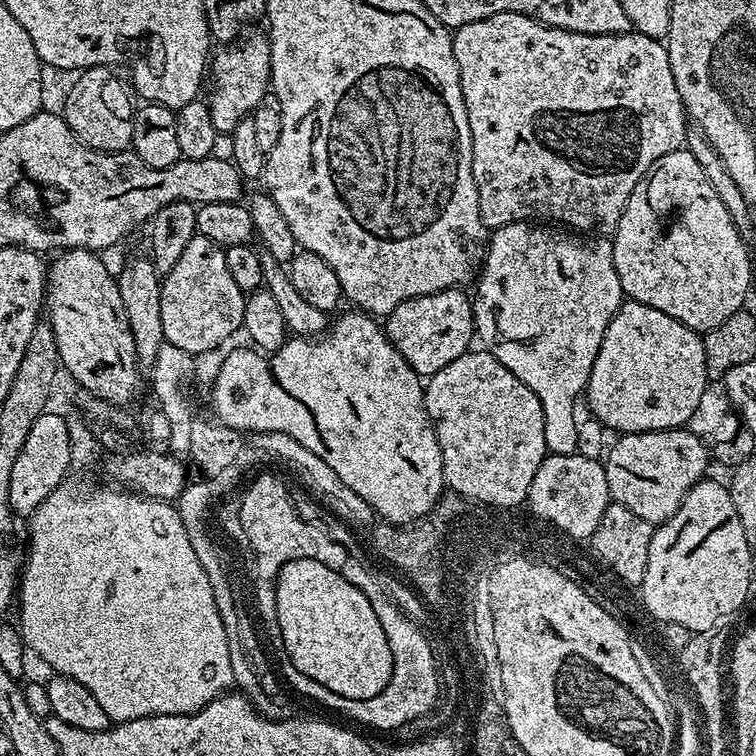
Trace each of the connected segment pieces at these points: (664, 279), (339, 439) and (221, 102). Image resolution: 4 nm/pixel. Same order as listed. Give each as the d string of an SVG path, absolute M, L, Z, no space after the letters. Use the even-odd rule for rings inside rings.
M684 146L676 148L670 154L662 154L662 158L658 158L658 162L654 162L654 166L650 166L648 173L638 182L638 186L634 186L634 190L626 202L626 210L611 237L614 266L618 270L618 278L622 282L625 297L646 306L654 306L654 310L662 310L662 314L670 314L670 318L682 322L682 326L686 326L690 330L701 334L709 332L714 326L726 322L726 318L730 318L730 314L739 312L745 307L744 299L747 298L748 287L752 284L752 256L748 253L742 237L744 237L742 232L736 228L726 206L715 194L710 179L706 178L706 173L698 164L697 158L694 158L694 155Z
M363 310L348 311L352 312L341 311L331 321L328 331L319 338L288 338L284 341L284 345L275 351L280 356L280 360L276 360L276 376L280 376L280 384L284 384L284 388L292 392L292 400L296 400L296 408L292 408L296 416L288 416L288 424L284 424L284 432L302 446L306 446L306 450L312 450L314 454L322 458L323 462L326 462L326 465L330 466L331 470L334 470L339 478L342 478L343 482L354 490L354 493L366 500L381 521L408 525L413 523L414 518L426 517L428 512L435 507L440 493L446 487L442 450L438 446L433 421L429 420L428 411L424 405L424 384L421 376L410 366L410 362L406 362L406 358L402 358L402 354L398 354L398 350L388 341L388 333L369 313Z
M263 31L256 32L249 40L241 39L239 42L233 42L227 46L219 49L220 53L213 55L210 60L210 84L212 80L212 100L210 99L210 118L213 119L213 124L216 127L217 133L231 134L233 130L238 126L238 122L242 122L246 117L256 109L256 107L262 102L262 98L269 95L270 81L272 78L272 67L270 66L270 46L268 45L268 37Z

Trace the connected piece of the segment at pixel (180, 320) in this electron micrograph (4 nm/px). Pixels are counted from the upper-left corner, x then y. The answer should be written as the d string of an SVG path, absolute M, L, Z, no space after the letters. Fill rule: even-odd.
M197 234L182 250L182 258L163 277L160 285L162 298L162 334L165 341L178 350L193 354L212 352L223 340L241 331L246 293L238 290L226 266L225 249Z

